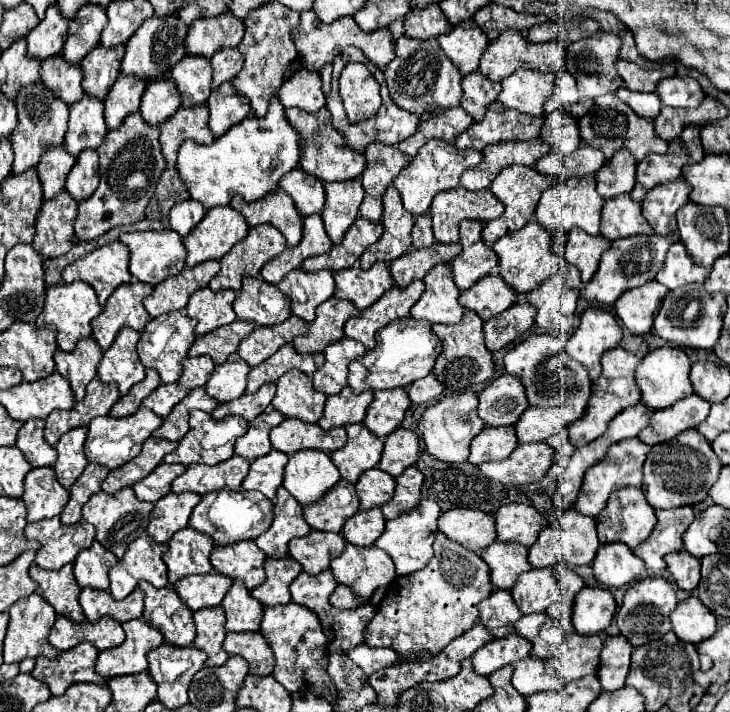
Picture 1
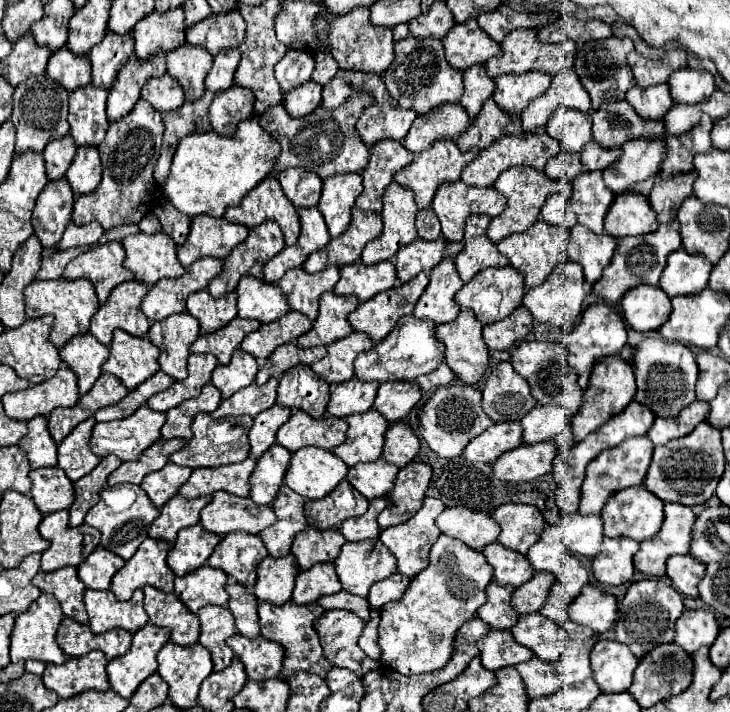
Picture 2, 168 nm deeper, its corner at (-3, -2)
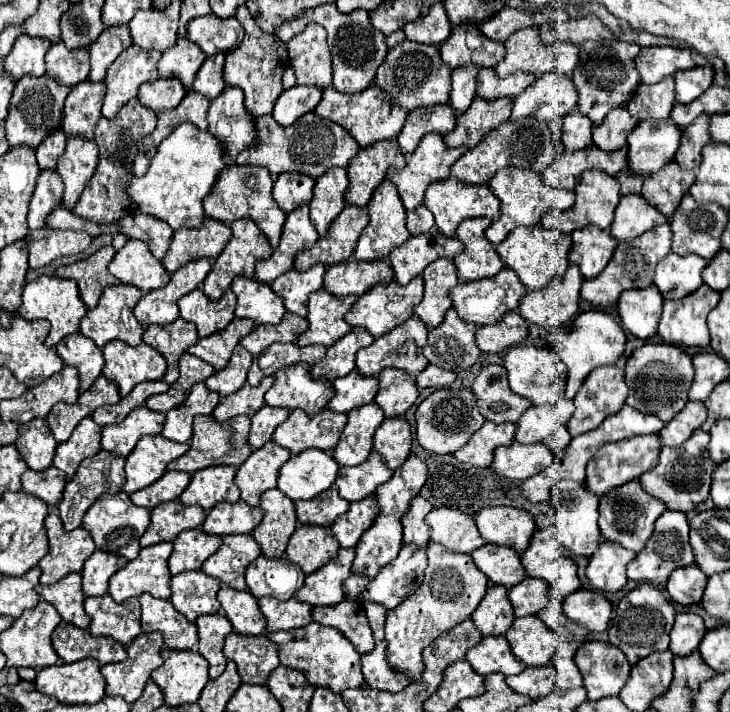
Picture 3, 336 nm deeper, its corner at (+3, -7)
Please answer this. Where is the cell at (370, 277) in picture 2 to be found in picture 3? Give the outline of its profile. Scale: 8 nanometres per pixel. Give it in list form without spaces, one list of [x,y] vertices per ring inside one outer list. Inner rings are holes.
[[[386,259],[374,261],[354,261],[330,265],[324,273],[324,289],[332,295],[364,295],[376,283],[390,281],[394,277],[392,265]]]

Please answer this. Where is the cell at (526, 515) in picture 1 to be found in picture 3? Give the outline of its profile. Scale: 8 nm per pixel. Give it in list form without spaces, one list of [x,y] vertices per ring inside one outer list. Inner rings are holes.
[[[486,507],[476,515],[480,535],[488,543],[498,543],[522,553],[536,531],[534,517],[516,507]]]

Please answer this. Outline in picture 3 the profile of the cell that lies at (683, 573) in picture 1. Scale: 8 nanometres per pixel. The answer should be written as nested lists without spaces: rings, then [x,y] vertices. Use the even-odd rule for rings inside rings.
[[[690,565],[690,567],[674,569],[674,573],[670,573],[668,577],[666,589],[674,603],[688,607],[688,605],[700,603],[706,583],[708,583],[708,577],[696,565]]]

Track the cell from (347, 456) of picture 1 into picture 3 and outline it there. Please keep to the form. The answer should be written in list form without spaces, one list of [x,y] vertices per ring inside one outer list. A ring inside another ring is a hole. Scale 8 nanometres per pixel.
[[[376,403],[362,405],[348,413],[348,423],[334,449],[338,465],[360,465],[372,451],[372,435],[384,421],[384,413]]]

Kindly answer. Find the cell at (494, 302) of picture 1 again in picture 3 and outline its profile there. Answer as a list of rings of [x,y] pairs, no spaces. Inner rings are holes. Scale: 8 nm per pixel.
[[[504,267],[498,275],[494,275],[490,279],[480,279],[480,281],[474,281],[474,283],[458,283],[450,291],[450,297],[454,301],[454,309],[458,311],[458,315],[464,321],[470,321],[478,327],[496,323],[498,319],[502,319],[502,315],[506,311],[514,311],[520,305],[520,299],[524,295],[526,295],[526,287],[518,279],[518,275],[514,271],[510,271],[508,267]]]

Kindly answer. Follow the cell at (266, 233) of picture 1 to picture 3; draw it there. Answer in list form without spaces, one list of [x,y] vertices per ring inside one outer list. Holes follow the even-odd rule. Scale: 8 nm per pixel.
[[[238,219],[238,221],[234,221],[230,225],[230,229],[232,229],[232,237],[230,237],[228,245],[218,255],[218,259],[212,265],[212,271],[204,279],[204,293],[210,299],[220,299],[224,295],[224,291],[230,287],[230,283],[232,283],[232,279],[236,275],[254,277],[254,265],[256,265],[256,261],[258,259],[268,259],[272,255],[272,245],[268,243],[266,235],[254,225],[254,221],[250,221],[250,219]]]

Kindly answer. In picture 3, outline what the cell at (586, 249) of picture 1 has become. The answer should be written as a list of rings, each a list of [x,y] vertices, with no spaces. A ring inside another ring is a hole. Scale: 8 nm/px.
[[[588,225],[572,233],[572,249],[568,261],[580,267],[584,279],[592,279],[604,271],[616,245],[618,241],[608,231],[598,229],[596,225]]]

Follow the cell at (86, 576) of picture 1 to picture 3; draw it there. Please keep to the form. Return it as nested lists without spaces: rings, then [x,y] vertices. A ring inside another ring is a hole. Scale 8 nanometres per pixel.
[[[96,551],[94,555],[90,555],[82,571],[84,595],[104,595],[108,591],[108,579],[126,563],[126,557],[112,555],[106,551]]]

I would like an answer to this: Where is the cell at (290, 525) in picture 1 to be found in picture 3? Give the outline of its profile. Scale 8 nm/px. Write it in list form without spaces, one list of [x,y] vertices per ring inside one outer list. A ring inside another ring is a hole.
[[[270,489],[262,495],[260,507],[264,509],[264,519],[252,535],[266,557],[282,557],[288,539],[298,525],[294,501],[280,489]]]

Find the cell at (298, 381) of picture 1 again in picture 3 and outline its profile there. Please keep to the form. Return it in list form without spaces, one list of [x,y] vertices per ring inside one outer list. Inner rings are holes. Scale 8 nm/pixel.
[[[306,365],[282,367],[274,379],[274,385],[266,393],[266,405],[270,407],[302,409],[308,415],[316,415],[334,397],[332,383],[314,379]]]

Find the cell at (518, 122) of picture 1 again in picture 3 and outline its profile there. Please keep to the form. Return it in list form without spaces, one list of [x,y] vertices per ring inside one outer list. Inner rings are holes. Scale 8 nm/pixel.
[[[474,97],[472,105],[464,113],[460,113],[456,129],[444,135],[446,145],[476,147],[488,131],[496,129],[506,119],[510,119],[510,109],[512,109],[512,99],[500,97],[486,101],[482,97]]]

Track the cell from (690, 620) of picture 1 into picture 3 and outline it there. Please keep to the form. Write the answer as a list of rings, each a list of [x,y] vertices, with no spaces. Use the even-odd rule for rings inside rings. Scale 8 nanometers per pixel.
[[[678,613],[676,623],[670,631],[670,651],[674,655],[690,655],[706,633],[702,617],[694,613]]]

